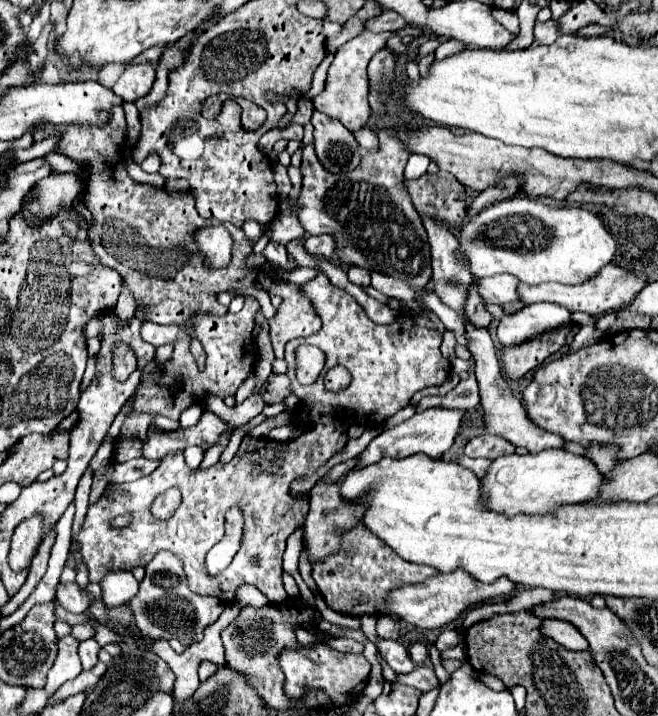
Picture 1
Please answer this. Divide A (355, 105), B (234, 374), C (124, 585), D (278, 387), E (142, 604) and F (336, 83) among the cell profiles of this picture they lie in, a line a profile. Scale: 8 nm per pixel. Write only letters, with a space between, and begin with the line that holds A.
A F
B
C
D
E

